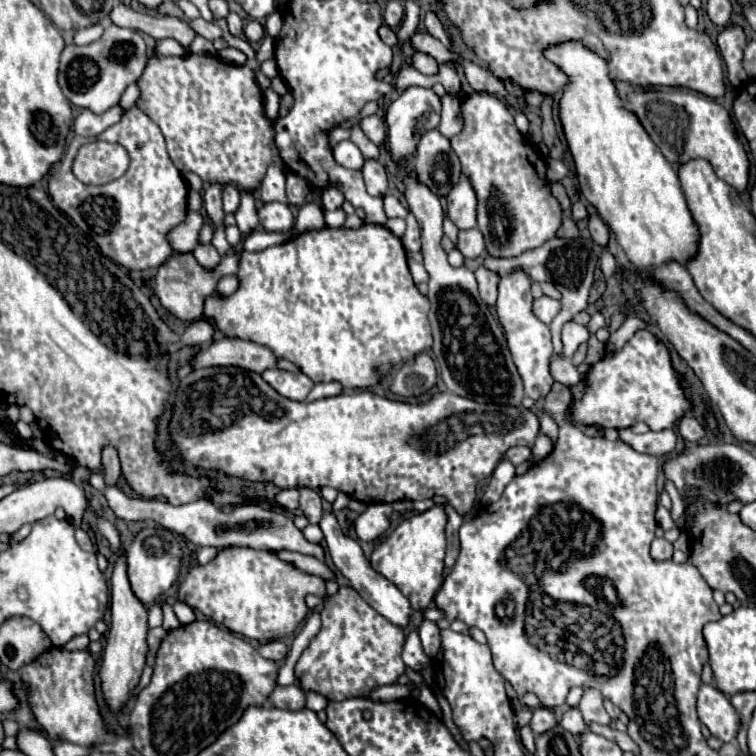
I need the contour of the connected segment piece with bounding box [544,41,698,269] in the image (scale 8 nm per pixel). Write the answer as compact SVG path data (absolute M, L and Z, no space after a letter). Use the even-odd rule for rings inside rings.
M580 41L550 45L544 49L544 57L568 75L568 85L562 89L562 97L558 101L558 115L564 129L564 137L576 163L576 175L582 195L588 199L590 205L596 207L598 215L614 231L618 243L622 245L632 265L646 269L658 267L670 259L686 263L696 253L698 227L686 207L678 175L674 167L664 159L656 143L652 143L640 119L636 119L636 113L624 107L624 101L608 75L606 59L596 55L596 51L592 51L590 47L584 47L584 43Z

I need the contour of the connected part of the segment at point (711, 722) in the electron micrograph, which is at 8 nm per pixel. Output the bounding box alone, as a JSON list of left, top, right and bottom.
[698,685,740,741]

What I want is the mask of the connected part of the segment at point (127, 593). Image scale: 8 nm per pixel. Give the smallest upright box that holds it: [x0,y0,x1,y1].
[100,553,148,709]

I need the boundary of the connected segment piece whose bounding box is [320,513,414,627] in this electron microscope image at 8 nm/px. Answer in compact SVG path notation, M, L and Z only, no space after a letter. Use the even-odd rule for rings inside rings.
M326 513L326 515L322 517L320 529L324 531L324 539L326 539L326 545L328 545L328 553L330 553L332 561L334 561L336 569L338 569L346 579L350 579L352 587L362 595L362 599L364 599L370 607L374 607L382 617L386 617L390 623L394 623L394 625L398 625L398 627L406 627L406 625L410 623L410 619L412 619L414 609L410 607L408 599L398 591L398 587L396 587L394 583L390 583L388 579L384 579L380 573L372 571L372 567L370 567L368 559L364 557L364 553L362 553L358 541L354 541L352 537L344 535L344 533L340 531L338 521L336 521L336 517L334 517L332 513Z

